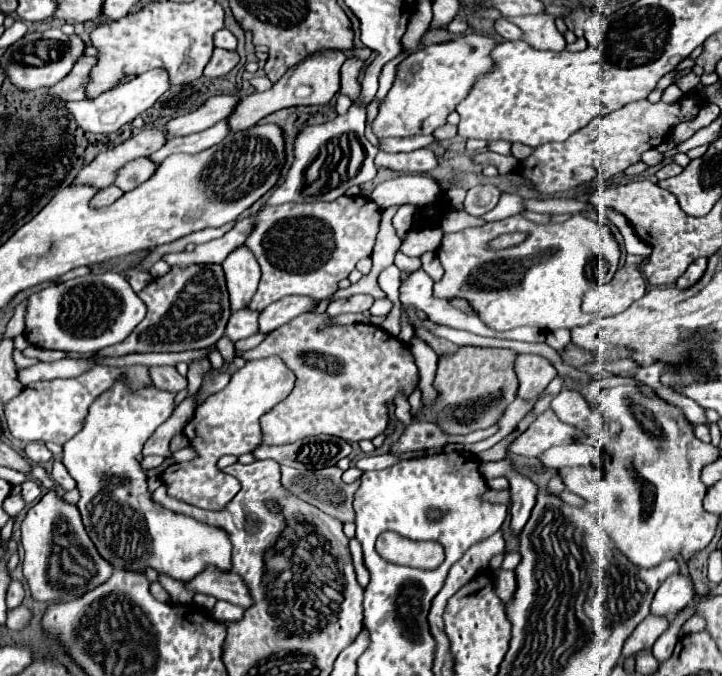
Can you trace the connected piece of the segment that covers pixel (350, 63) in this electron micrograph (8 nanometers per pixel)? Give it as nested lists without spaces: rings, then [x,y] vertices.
[[[347,59],[345,67],[343,67],[343,77],[341,77],[341,93],[349,95],[353,101],[357,99],[359,95],[359,81],[357,81],[357,73],[359,69],[357,67],[363,67],[365,63],[363,61],[357,61],[357,59]]]

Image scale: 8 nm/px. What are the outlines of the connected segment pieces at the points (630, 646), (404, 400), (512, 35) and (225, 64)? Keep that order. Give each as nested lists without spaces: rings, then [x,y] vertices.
[[[648,615],[633,631],[623,647],[623,657],[637,653],[641,647],[651,647],[669,627],[665,617]]]
[[[398,393],[395,397],[394,403],[397,419],[399,419],[403,425],[409,425],[409,423],[411,423],[411,417],[409,417],[411,407],[408,398],[403,393]]]
[[[500,18],[494,23],[495,31],[505,37],[505,39],[509,39],[509,41],[517,41],[517,39],[521,39],[523,37],[523,29],[521,27],[517,27],[515,23],[509,23],[509,20],[505,18]]]
[[[215,49],[211,61],[205,67],[205,77],[223,77],[227,75],[235,65],[239,63],[237,51],[227,51],[227,49]]]

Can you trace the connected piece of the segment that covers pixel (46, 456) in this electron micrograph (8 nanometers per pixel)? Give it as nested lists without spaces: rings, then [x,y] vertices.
[[[29,443],[25,447],[25,455],[33,461],[33,463],[43,463],[49,461],[53,457],[53,453],[45,447],[45,443]]]

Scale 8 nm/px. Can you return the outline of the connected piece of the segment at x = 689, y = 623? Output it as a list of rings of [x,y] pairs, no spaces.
[[[693,615],[693,617],[691,617],[691,619],[687,619],[687,621],[685,621],[685,625],[681,627],[679,637],[687,635],[687,633],[693,633],[693,631],[703,631],[703,629],[705,629],[705,621],[701,621],[701,617]]]

